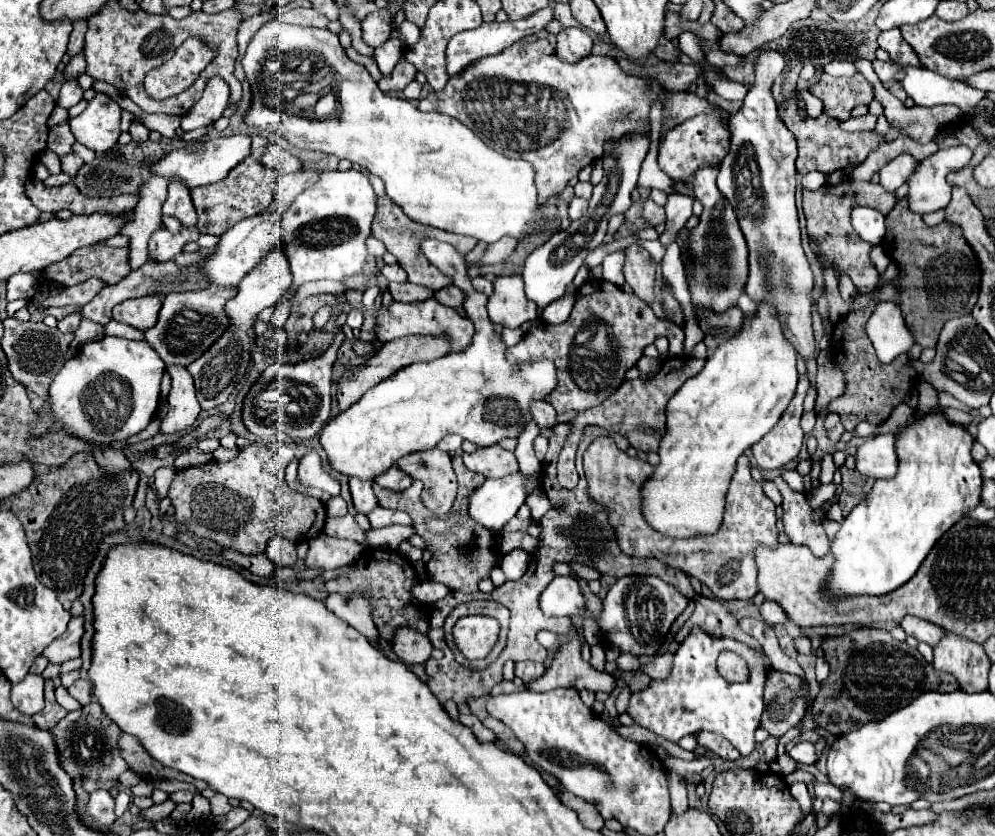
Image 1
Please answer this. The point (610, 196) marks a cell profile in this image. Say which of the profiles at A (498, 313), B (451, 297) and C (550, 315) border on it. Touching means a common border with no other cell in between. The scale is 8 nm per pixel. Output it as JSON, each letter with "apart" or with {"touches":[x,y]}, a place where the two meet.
{"A":{"touches":[525,292]},"B":"apart","C":{"touches":[553,300]}}

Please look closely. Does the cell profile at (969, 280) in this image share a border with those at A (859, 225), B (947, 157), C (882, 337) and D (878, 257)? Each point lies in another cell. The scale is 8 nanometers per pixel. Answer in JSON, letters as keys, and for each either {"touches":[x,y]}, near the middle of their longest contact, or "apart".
{"A":{"touches":[885,229]},"B":{"touches":[910,208]},"C":{"touches":[908,325]},"D":{"touches":[886,252]}}

